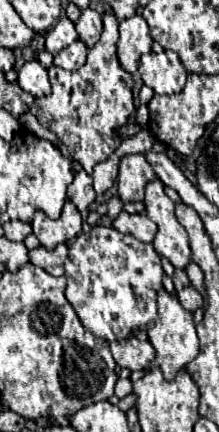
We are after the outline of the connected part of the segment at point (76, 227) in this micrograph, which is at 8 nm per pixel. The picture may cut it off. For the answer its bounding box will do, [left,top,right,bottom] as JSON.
[32,202,82,250]

